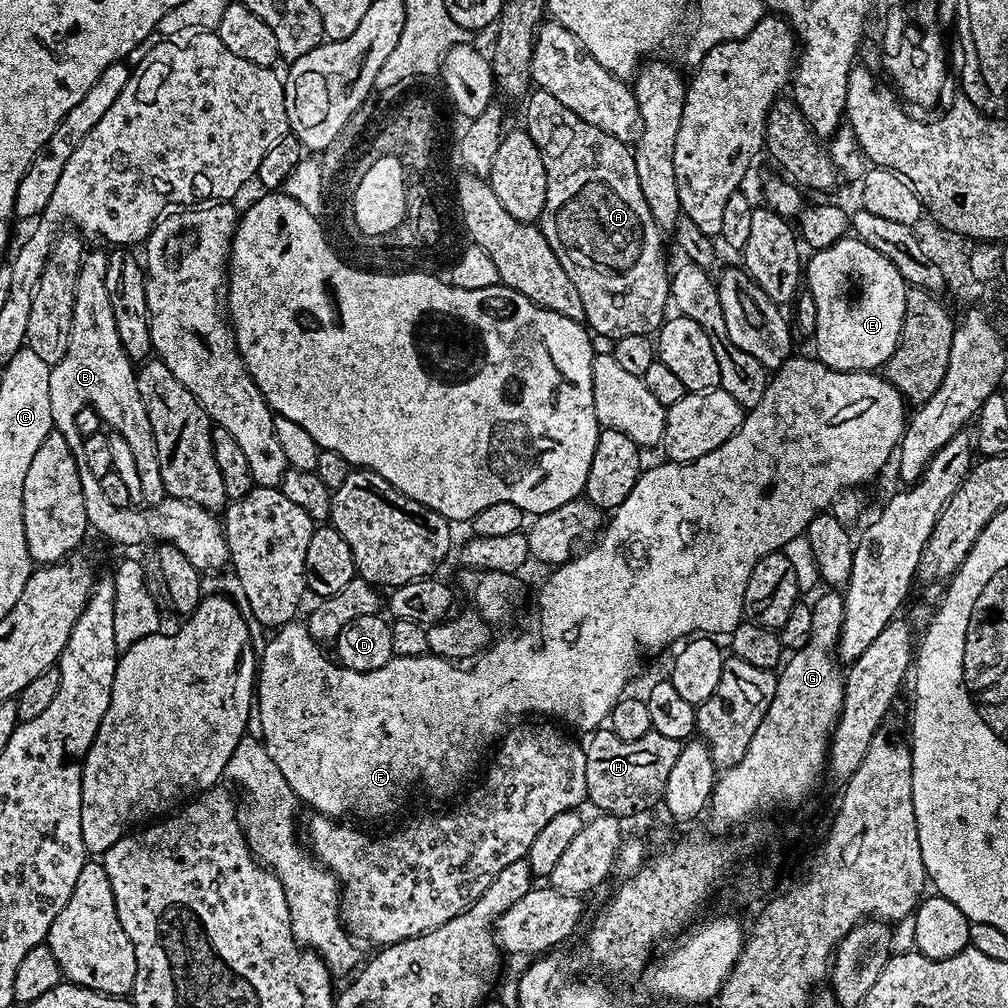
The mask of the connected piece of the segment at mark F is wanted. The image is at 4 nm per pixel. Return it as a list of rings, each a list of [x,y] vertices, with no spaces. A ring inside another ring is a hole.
[[[793,354],[780,368],[771,373],[766,394],[762,394],[762,402],[747,409],[742,426],[730,439],[722,442],[718,450],[710,450],[710,454],[702,454],[702,458],[685,464],[663,462],[664,464],[656,464],[653,468],[645,467],[641,471],[638,482],[634,482],[634,490],[626,494],[626,502],[622,502],[607,517],[598,539],[592,542],[597,544],[589,543],[589,548],[584,553],[581,551],[573,555],[572,559],[549,571],[552,573],[549,574],[548,581],[541,586],[540,597],[536,600],[537,606],[540,607],[540,640],[532,632],[524,632],[521,636],[504,636],[501,640],[500,637],[493,639],[467,666],[443,660],[440,656],[425,654],[393,656],[390,662],[386,662],[386,666],[378,670],[359,672],[342,667],[329,653],[328,657],[320,649],[323,648],[321,641],[310,634],[307,623],[295,619],[275,629],[267,637],[264,651],[258,656],[254,702],[260,707],[263,746],[270,758],[274,758],[278,770],[282,770],[286,782],[290,782],[290,790],[294,790],[297,801],[301,805],[309,804],[313,813],[322,816],[344,818],[347,817],[344,816],[347,812],[353,812],[356,816],[369,816],[370,819],[376,820],[379,816],[388,816],[391,812],[398,811],[400,803],[416,787],[425,788],[436,796],[448,796],[463,786],[464,779],[475,770],[476,763],[484,756],[484,751],[492,743],[493,747],[503,737],[510,722],[517,718],[551,718],[561,725],[569,724],[572,728],[581,728],[585,734],[591,733],[607,721],[613,706],[625,695],[627,688],[624,687],[631,682],[644,652],[656,652],[675,640],[683,641],[693,634],[732,633],[744,620],[746,582],[750,578],[750,570],[758,566],[758,558],[783,550],[790,538],[805,535],[809,522],[820,512],[830,508],[836,492],[842,491],[843,488],[855,489],[858,484],[874,479],[883,470],[884,463],[891,456],[893,459],[894,453],[900,447],[900,439],[904,437],[906,401],[904,393],[896,385],[875,371],[834,370],[827,368],[821,360],[808,356]]]

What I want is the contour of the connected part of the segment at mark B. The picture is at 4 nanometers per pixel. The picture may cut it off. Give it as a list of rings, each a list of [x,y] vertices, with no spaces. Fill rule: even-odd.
[[[85,251],[84,261],[78,270],[78,286],[74,290],[74,322],[62,362],[50,367],[50,414],[52,426],[63,436],[74,432],[75,415],[86,407],[93,408],[100,416],[101,425],[121,436],[134,454],[138,479],[142,486],[140,500],[145,505],[156,505],[166,493],[162,486],[162,468],[158,466],[158,446],[150,430],[142,394],[138,394],[137,369],[134,361],[124,352],[114,326],[114,309],[106,295],[106,262],[108,252]]]

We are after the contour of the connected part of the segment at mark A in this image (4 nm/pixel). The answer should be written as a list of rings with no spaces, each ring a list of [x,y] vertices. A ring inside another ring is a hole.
[[[533,91],[527,97],[527,104],[526,130],[534,138],[534,146],[538,146],[546,166],[546,206],[538,227],[546,242],[550,242],[550,250],[558,254],[562,270],[566,270],[570,282],[578,289],[587,327],[597,337],[609,336],[612,342],[626,338],[626,334],[652,336],[664,323],[670,308],[670,264],[668,268],[664,261],[662,229],[654,222],[654,214],[650,214],[650,206],[646,206],[642,194],[642,182],[638,182],[633,149],[625,141],[614,138],[614,134],[582,122],[554,94]]]

